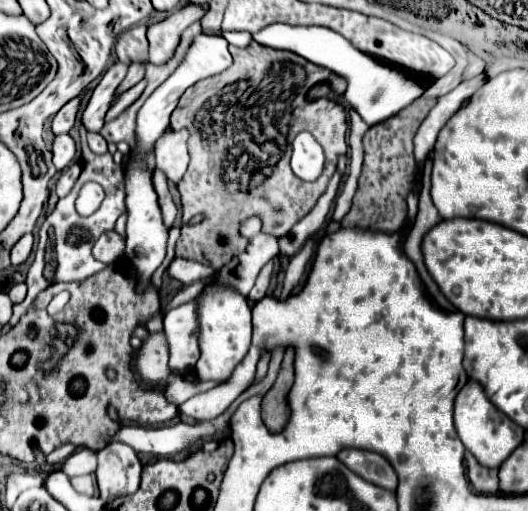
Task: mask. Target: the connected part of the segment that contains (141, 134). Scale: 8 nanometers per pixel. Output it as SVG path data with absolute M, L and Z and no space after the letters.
M200 34L200 36L192 42L192 46L190 46L190 50L188 50L184 62L178 66L178 70L176 70L162 86L158 86L158 88L154 90L154 94L152 94L152 96L144 102L144 106L140 108L140 112L138 112L138 126L136 126L138 150L142 150L142 152L150 150L150 148L154 146L154 142L168 130L170 114L172 114L174 108L178 106L180 96L182 96L192 84L196 84L198 80L204 80L204 78L210 78L210 76L216 76L216 74L224 72L226 68L230 68L230 64L232 64L232 56L230 56L230 52L228 52L228 42L226 42L222 36Z

